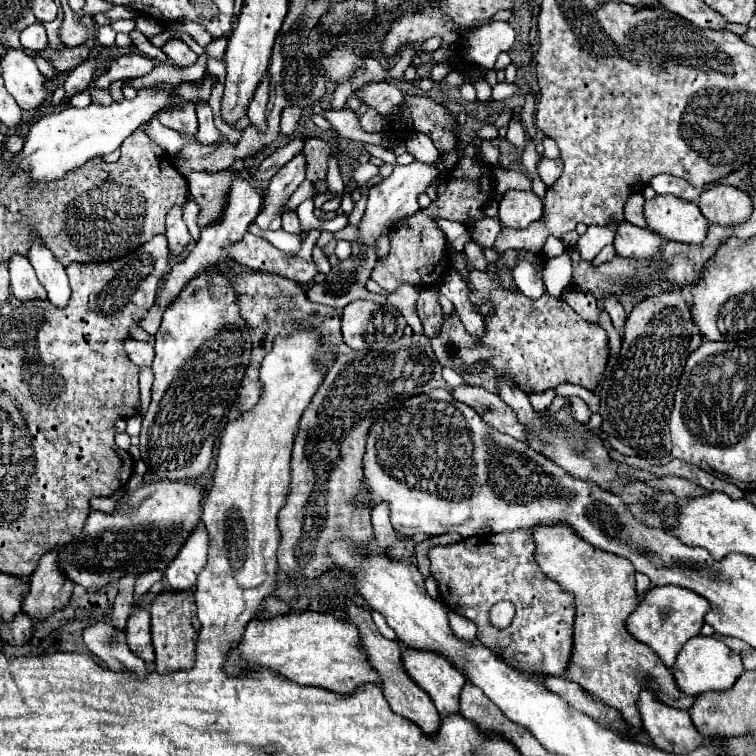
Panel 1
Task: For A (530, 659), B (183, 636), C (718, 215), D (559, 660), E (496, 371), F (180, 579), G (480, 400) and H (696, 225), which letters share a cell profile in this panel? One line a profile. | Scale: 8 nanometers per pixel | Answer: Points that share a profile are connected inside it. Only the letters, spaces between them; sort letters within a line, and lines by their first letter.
A D
B
C
E
F
G
H

